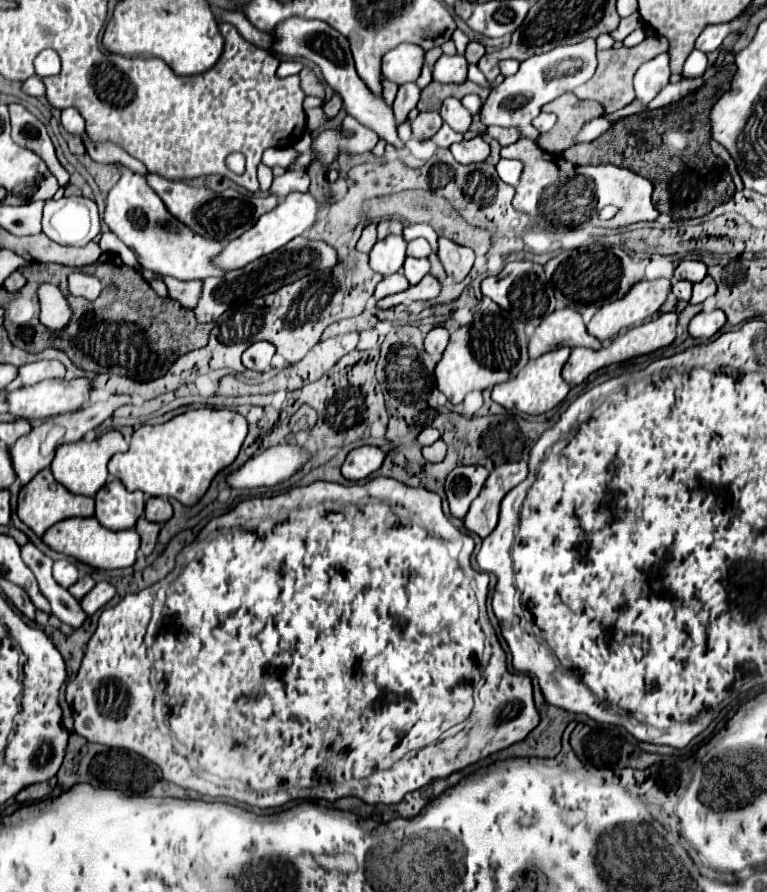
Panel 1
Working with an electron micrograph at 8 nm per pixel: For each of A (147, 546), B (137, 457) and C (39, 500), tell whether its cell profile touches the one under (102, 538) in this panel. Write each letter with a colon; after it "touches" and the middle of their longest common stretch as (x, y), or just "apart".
A: touches (139, 540)
B: apart
C: touches (66, 519)

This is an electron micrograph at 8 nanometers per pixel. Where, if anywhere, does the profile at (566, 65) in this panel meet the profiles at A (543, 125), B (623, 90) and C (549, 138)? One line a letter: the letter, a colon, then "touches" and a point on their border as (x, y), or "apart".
A: touches (533, 125)
B: touches (591, 75)
C: touches (554, 98)

